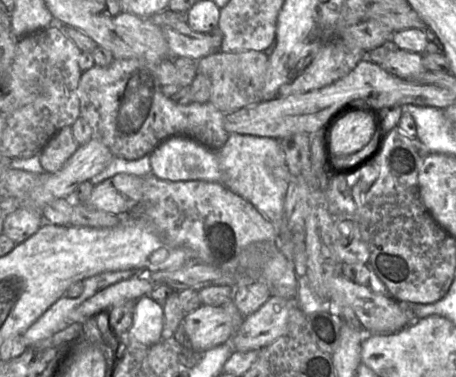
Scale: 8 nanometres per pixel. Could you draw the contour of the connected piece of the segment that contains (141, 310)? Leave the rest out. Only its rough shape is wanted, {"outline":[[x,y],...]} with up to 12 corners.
{"outline":[[144,295],[135,301],[124,340],[147,347],[165,337],[162,304]]}

